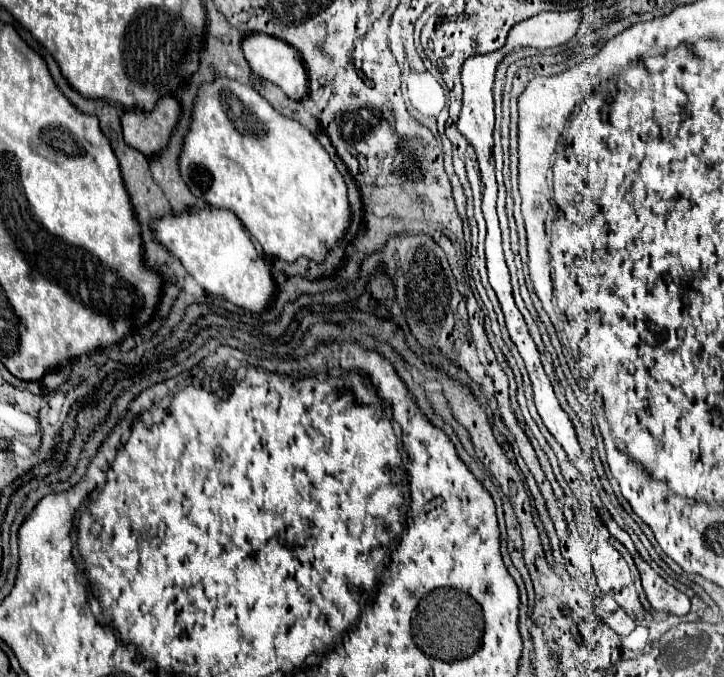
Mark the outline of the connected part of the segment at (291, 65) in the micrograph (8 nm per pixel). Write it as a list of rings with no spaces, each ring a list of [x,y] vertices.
[[[249,34],[241,42],[241,50],[245,54],[245,60],[249,62],[249,68],[257,78],[265,78],[267,82],[279,86],[293,100],[301,100],[307,94],[307,70],[303,66],[301,54],[293,46],[273,36]]]

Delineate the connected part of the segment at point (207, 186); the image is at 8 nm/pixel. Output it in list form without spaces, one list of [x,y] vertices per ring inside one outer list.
[[[215,78],[199,86],[191,110],[191,128],[179,154],[179,174],[197,198],[237,214],[267,256],[287,262],[305,256],[321,262],[349,226],[347,186],[325,148],[297,120],[281,116],[257,90],[231,78]]]

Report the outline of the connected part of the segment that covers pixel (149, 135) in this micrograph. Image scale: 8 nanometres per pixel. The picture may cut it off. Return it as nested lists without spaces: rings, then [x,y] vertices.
[[[163,96],[153,110],[133,108],[121,116],[123,138],[135,150],[145,156],[159,154],[169,142],[179,118],[179,102],[171,96]]]

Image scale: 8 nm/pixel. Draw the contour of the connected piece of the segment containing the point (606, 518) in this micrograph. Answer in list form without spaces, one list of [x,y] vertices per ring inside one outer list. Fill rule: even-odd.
[[[603,514],[603,522],[605,522],[607,530],[609,530],[615,538],[619,538],[619,540],[627,546],[627,550],[631,552],[631,556],[633,556],[633,560],[635,560],[635,564],[637,564],[637,570],[639,570],[639,574],[641,574],[643,590],[645,590],[647,600],[651,602],[651,606],[653,606],[657,612],[667,612],[667,614],[675,614],[675,616],[687,616],[689,610],[691,610],[689,598],[687,598],[683,592],[675,590],[671,584],[667,584],[667,582],[639,556],[639,552],[637,552],[635,544],[631,542],[629,534],[623,532],[623,530],[615,524],[615,520],[613,520],[609,514]]]

